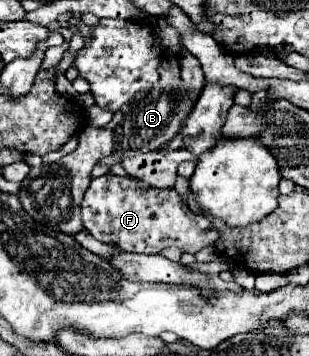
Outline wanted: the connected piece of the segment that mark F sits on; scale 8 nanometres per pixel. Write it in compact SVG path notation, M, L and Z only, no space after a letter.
M104 174L90 182L82 200L82 222L86 230L100 242L112 242L124 252L158 254L168 246L176 246L182 252L196 254L204 246L218 242L220 232L212 222L188 210L174 188L156 190L152 186L140 186L134 178L120 178Z

